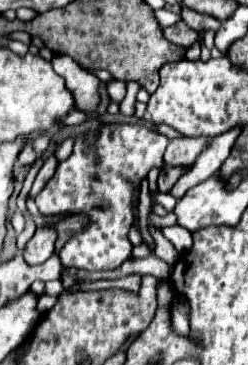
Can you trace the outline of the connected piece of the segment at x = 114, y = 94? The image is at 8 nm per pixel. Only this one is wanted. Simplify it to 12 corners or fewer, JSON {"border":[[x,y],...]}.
{"border":[[111,80],[111,100],[121,104],[127,94],[127,84],[121,80]]}

